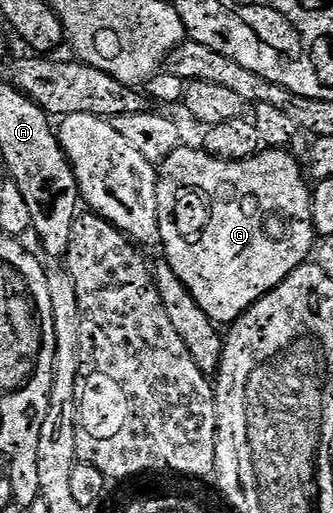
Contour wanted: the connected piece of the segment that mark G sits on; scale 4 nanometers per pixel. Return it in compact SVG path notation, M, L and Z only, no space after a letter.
M181 146L169 158L165 158L162 164L158 165L157 210L159 211L161 249L163 248L164 254L167 255L164 256L165 263L177 274L177 278L181 278L181 282L189 290L189 294L193 294L193 298L199 303L201 310L205 310L205 314L210 320L214 320L216 325L233 325L244 312L249 311L267 292L271 292L278 287L295 268L308 263L310 256L307 255L310 252L312 255L313 249L316 247L317 233L315 223L311 220L313 188L310 183L307 185L307 180L303 177L298 162L289 153L290 151L287 150L259 152L247 159L250 164L259 164L259 168L255 168L255 172L259 172L259 176L235 176L235 180L227 180L227 168L231 168L231 160L213 156L199 146L197 148Z

